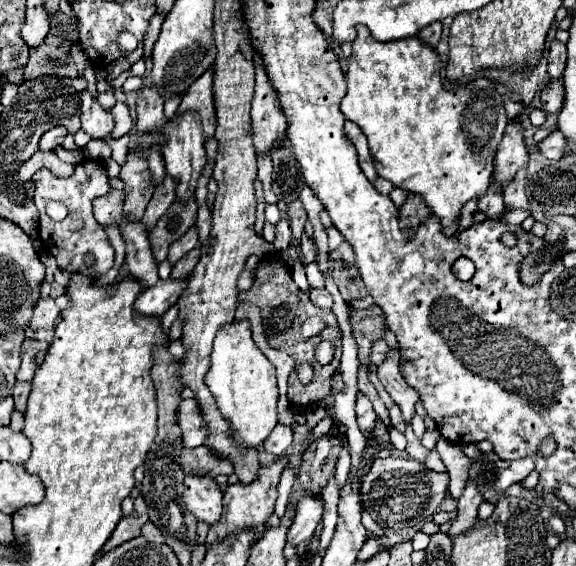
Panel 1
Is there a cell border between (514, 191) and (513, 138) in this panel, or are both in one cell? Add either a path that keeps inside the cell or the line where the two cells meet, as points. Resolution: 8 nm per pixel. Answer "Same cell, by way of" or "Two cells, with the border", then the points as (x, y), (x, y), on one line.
Two cells, with the border (503, 189), (511, 183), (512, 178), (524, 166), (527, 166)

